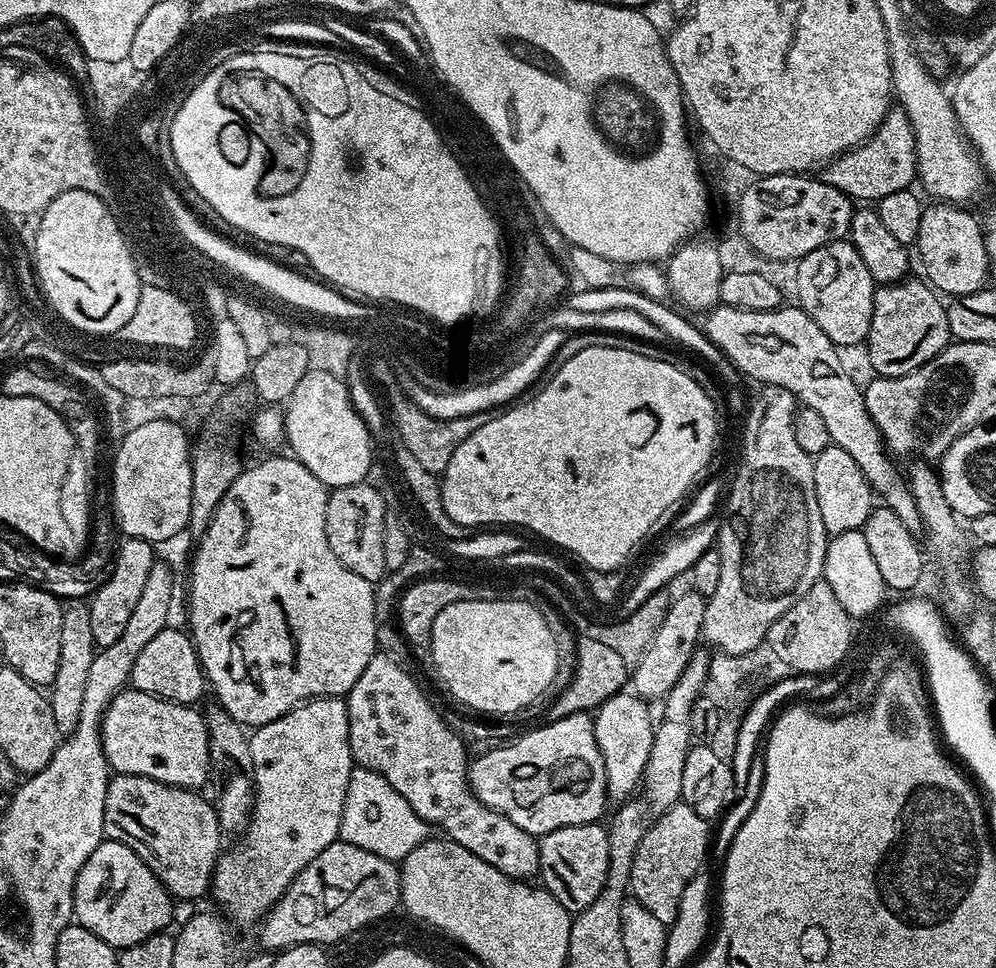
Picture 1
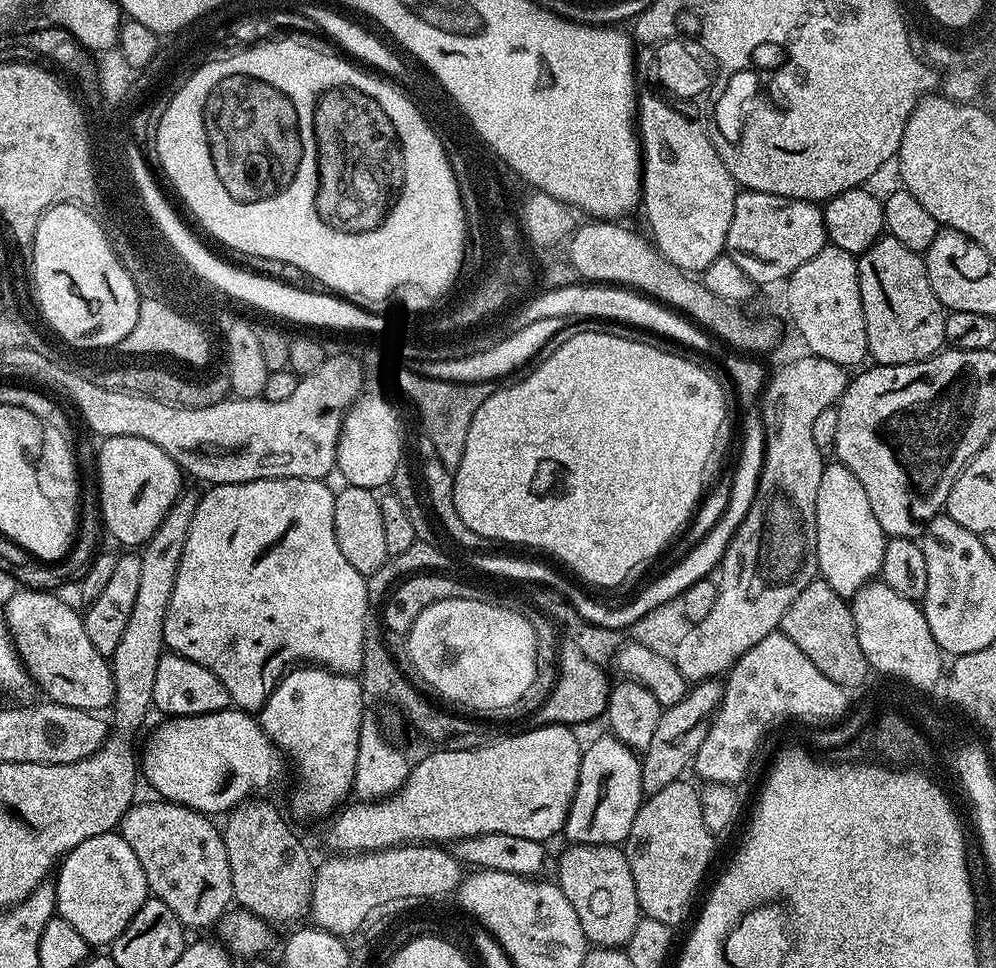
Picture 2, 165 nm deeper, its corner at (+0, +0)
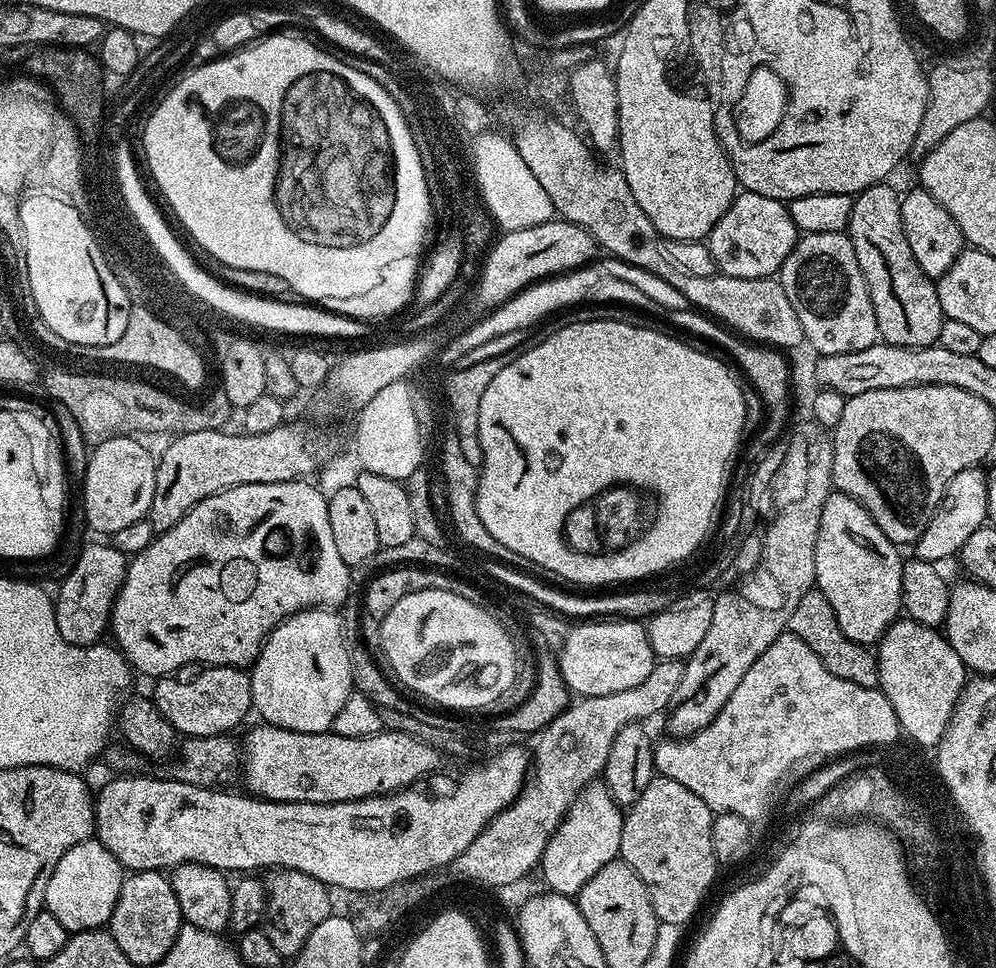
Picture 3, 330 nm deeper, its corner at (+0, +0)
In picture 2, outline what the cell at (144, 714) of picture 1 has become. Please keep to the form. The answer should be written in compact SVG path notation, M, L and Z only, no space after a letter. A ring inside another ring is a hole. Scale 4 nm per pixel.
M235 706L221 712L201 716L174 716L163 721L148 736L142 752L142 776L148 779L157 797L170 804L181 804L205 814L227 814L243 800L256 794L264 794L280 776L282 754L272 739L262 730L259 719L251 712Z

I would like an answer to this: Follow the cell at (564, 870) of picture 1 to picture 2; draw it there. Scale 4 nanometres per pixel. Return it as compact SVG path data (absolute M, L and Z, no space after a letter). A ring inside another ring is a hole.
M572 844L560 856L556 864L555 883L559 884L562 894L570 898L570 906L574 906L574 914L578 914L578 922L582 922L584 936L589 945L597 948L623 949L630 942L630 934L634 934L634 926L642 919L638 894L634 890L634 874L630 874L630 862L623 847L614 844Z

